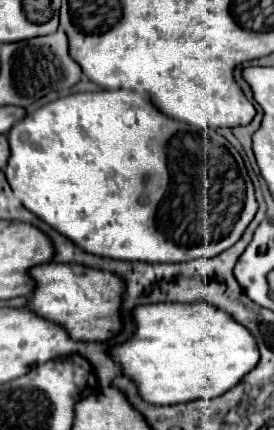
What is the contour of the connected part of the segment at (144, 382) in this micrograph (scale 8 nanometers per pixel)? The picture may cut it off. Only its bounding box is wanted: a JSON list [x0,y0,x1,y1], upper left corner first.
[108,304,258,404]

